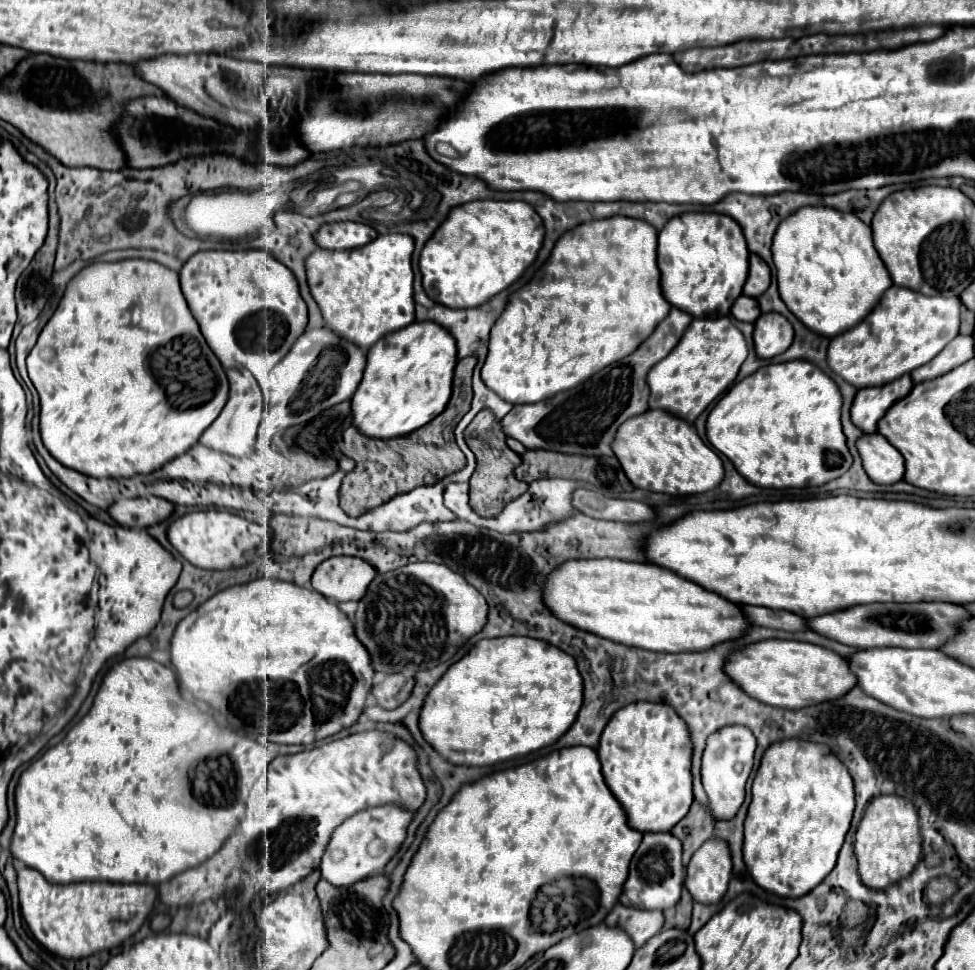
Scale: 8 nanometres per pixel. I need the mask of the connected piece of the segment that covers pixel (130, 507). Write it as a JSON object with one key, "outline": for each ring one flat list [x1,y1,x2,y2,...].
{"outline":[[156,496,132,498,126,502,116,502,110,506,110,516,128,528,150,528,160,524,174,512,174,504]]}

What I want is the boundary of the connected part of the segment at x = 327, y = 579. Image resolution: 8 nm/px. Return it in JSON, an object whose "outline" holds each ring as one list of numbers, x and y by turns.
{"outline":[[334,556,322,562,312,574,312,588,334,602,360,600,376,570,362,558]]}

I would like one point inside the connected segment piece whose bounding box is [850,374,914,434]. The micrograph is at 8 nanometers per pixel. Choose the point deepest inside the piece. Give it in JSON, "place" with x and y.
{"place":[870,404]}

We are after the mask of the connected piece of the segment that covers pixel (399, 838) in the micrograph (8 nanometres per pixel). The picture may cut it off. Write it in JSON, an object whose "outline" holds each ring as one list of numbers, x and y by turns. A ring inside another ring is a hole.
{"outline":[[398,804,374,806,350,816,344,824,340,824,334,830,326,854,322,856,322,864,320,864,322,878,334,886,352,886,354,882,384,872,386,864,392,860,392,856,400,850,402,842,406,840,406,830,412,818,414,812,404,810]]}

